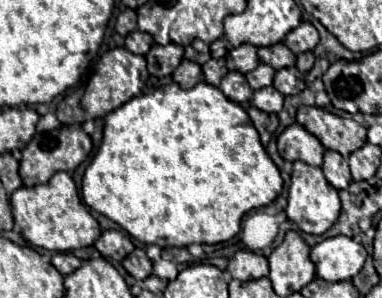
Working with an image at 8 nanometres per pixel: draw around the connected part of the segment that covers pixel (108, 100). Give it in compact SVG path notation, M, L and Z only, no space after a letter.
M114 48L114 50L108 50L96 64L96 70L94 74L90 76L88 84L86 84L86 90L84 90L84 96L80 100L80 106L82 106L82 116L84 120L94 120L94 118L104 118L106 114L114 112L116 108L120 108L126 100L138 96L144 88L148 80L148 70L146 70L146 59L144 56L138 56L138 54L132 54L130 50L126 48Z

